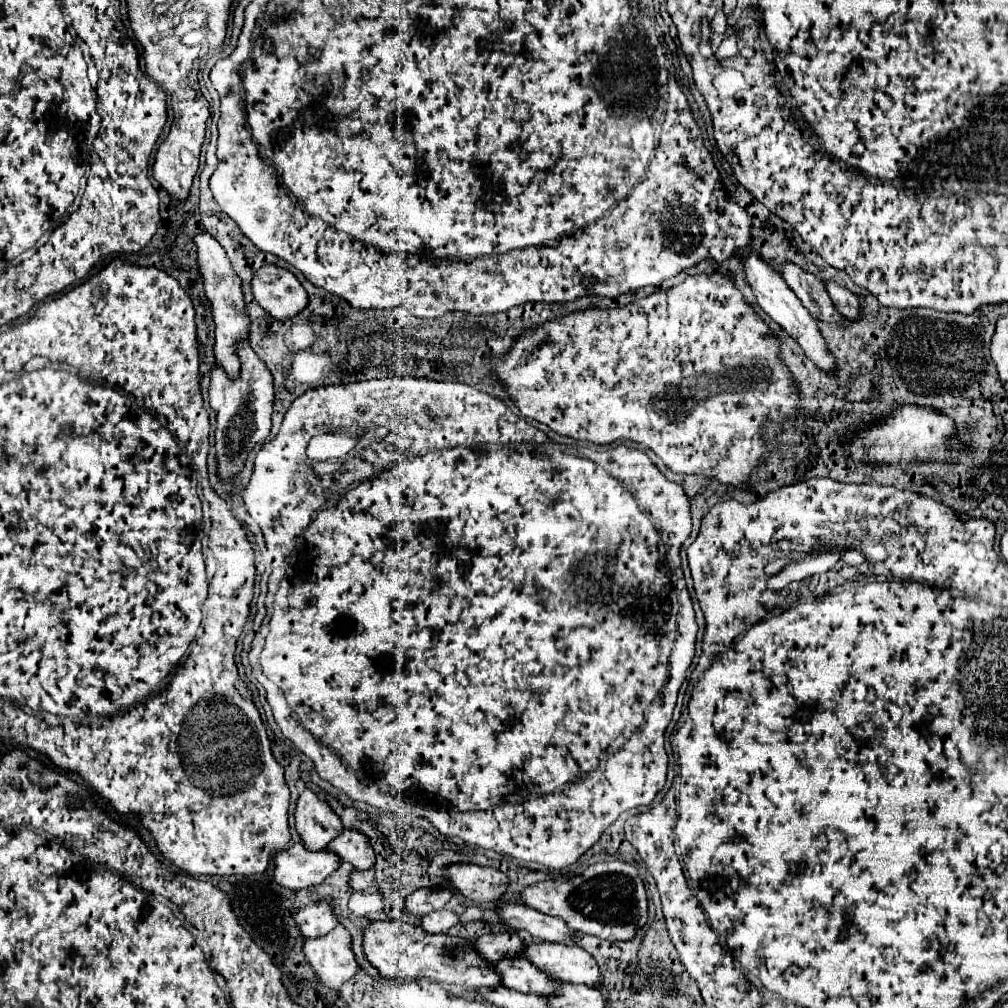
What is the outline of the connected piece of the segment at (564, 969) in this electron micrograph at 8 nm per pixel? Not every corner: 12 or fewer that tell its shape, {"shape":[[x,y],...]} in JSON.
{"shape":[[531,942],[527,958],[561,982],[603,984],[595,958],[577,944]]}

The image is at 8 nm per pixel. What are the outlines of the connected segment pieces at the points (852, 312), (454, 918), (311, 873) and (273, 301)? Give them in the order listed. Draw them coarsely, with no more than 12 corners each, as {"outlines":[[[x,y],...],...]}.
{"outlines":[[[827,282],[835,308],[847,318],[861,316],[861,298]],[[435,910],[421,918],[425,932],[447,932],[459,922],[453,910]],[[303,842],[275,856],[275,882],[303,890],[341,860]],[[285,268],[253,276],[259,306],[275,320],[295,318],[307,292]]]}

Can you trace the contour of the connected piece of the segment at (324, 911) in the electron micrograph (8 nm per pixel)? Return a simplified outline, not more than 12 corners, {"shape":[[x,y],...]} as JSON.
{"shape":[[329,900],[295,914],[303,938],[319,938],[337,926]]}

